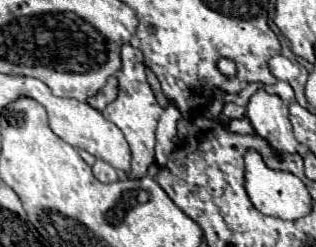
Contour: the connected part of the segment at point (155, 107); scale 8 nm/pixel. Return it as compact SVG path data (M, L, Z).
M124 45L122 47L122 69L118 71L118 97L104 107L102 115L106 119L110 119L124 135L126 141L130 145L132 151L132 163L130 163L130 171L126 173L128 179L140 179L146 175L148 167L152 165L152 153L154 153L154 131L156 131L156 123L162 115L162 107L158 105L146 75L144 75L144 63L142 63L142 51L132 47L132 45Z

